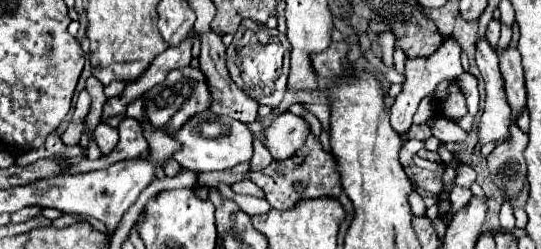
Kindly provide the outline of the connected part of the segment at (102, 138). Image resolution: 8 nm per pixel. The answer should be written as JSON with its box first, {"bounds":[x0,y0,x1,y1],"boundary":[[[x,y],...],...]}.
{"bounds":[94,123,116,155],"boundary":[[[100,123],[94,131],[94,141],[102,149],[102,155],[110,153],[116,147],[116,127],[110,127],[106,123]]]}

